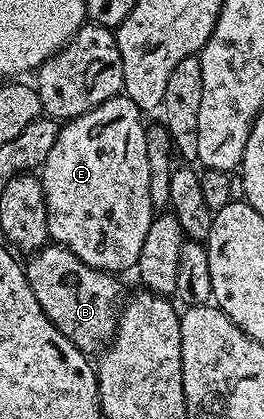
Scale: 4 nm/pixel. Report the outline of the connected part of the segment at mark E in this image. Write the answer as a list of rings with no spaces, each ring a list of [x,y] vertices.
[[[118,95],[83,115],[66,120],[61,125],[59,139],[55,139],[55,147],[51,147],[51,155],[47,155],[45,164],[39,170],[47,207],[49,241],[62,245],[67,251],[71,251],[71,255],[83,259],[83,263],[101,269],[104,273],[121,275],[124,269],[136,270],[139,251],[143,251],[143,239],[147,239],[147,231],[151,231],[151,223],[155,216],[155,210],[151,203],[151,167],[147,163],[147,139],[145,138],[147,125],[146,122],[141,122],[141,117],[143,117],[143,110],[140,107],[131,103],[129,97]]]

